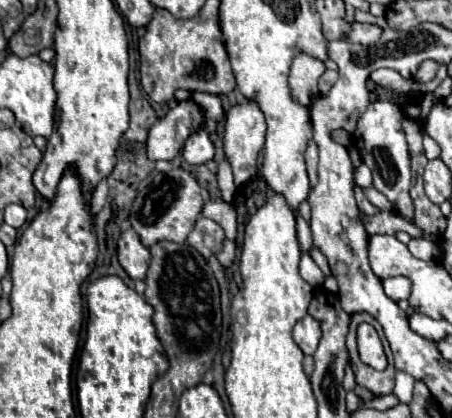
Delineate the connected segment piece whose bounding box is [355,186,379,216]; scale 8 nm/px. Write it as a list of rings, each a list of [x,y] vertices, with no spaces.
[[[355,186],[355,198],[357,198],[357,204],[359,204],[359,208],[361,208],[363,214],[371,216],[371,214],[377,214],[377,212],[379,212],[379,208],[375,208],[375,206],[363,196],[363,192],[361,192],[359,186]]]

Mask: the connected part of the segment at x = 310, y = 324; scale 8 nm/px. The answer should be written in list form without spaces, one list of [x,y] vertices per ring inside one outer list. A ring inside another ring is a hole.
[[[311,316],[301,318],[293,328],[293,340],[303,350],[303,354],[313,354],[317,350],[319,338],[321,338],[319,322]]]

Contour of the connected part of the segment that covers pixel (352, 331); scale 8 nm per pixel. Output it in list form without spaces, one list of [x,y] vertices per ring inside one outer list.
[[[359,312],[359,314],[353,314],[351,316],[351,326],[349,326],[349,336],[347,336],[347,350],[349,350],[349,356],[351,356],[351,368],[355,372],[357,384],[363,386],[363,388],[367,388],[367,390],[371,390],[375,396],[391,394],[393,392],[393,386],[395,386],[395,366],[393,366],[393,358],[389,360],[389,366],[383,372],[373,370],[371,366],[367,366],[367,364],[361,362],[359,352],[357,352],[357,326],[361,322],[369,322],[377,330],[381,330],[381,324],[371,314]]]

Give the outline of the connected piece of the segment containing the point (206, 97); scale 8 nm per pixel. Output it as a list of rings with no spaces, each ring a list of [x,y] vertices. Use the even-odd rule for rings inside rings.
[[[193,94],[193,100],[201,106],[203,114],[215,122],[221,122],[225,118],[225,110],[223,110],[223,104],[221,104],[221,98],[215,96],[215,94]]]

